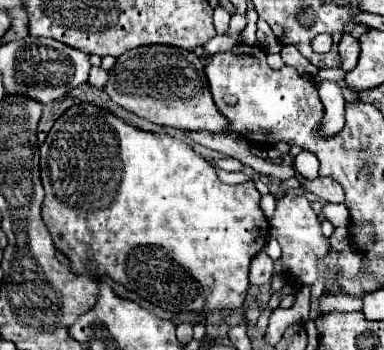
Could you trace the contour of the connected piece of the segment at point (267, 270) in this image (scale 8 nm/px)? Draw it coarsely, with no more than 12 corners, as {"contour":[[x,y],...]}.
{"contour":[[260,250],[250,262],[250,284],[266,284],[274,268]]}

